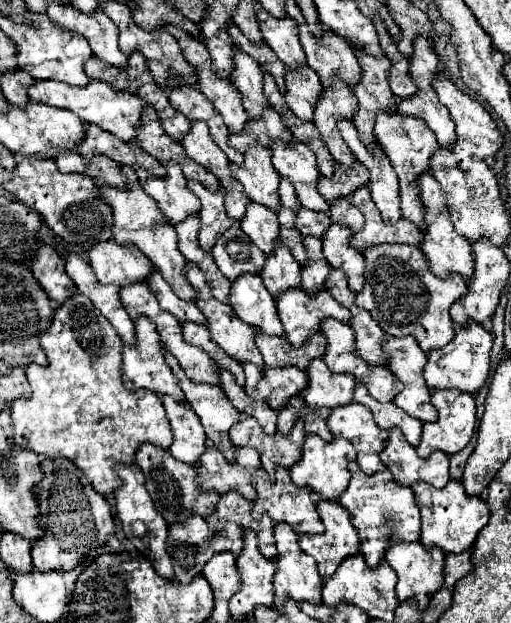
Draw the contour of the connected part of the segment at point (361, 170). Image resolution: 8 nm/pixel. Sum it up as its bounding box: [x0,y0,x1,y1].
[317,160,367,202]

